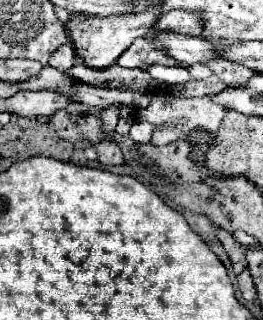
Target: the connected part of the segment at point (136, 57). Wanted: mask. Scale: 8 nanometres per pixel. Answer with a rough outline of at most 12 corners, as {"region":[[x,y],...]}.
{"region":[[150,38],[136,40],[120,58],[122,68],[152,64],[178,66],[178,60]]}

